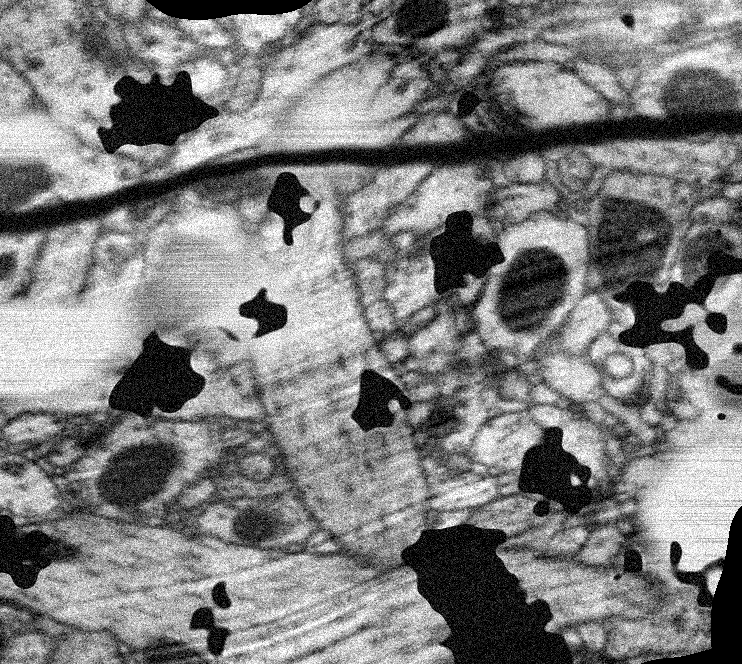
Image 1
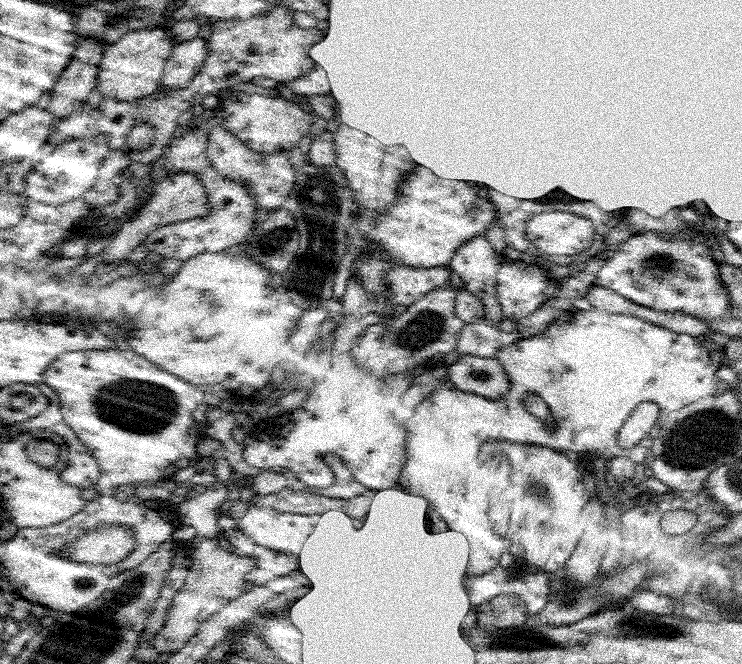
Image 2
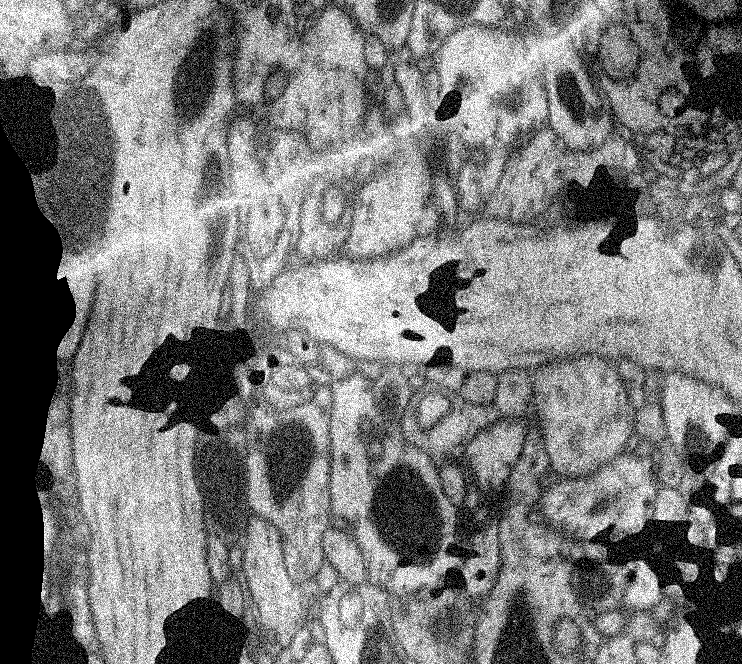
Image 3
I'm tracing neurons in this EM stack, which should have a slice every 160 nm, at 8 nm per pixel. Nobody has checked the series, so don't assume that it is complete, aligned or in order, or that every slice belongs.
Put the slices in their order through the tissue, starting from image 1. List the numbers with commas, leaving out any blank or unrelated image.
1, 3, 2

